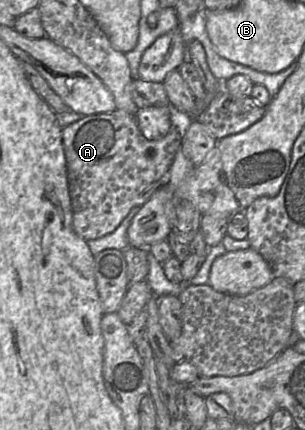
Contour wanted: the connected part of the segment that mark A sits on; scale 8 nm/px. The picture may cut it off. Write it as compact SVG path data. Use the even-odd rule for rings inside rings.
M115 110L113 112L99 113L93 115L82 116L78 121L62 128L62 144L67 163L67 178L68 178L68 190L71 198L72 208L72 228L76 234L78 234L85 241L97 239L113 232L120 223L129 214L133 207L141 207L153 194L154 192L166 184L168 181L168 173L174 157L179 149L181 149L183 139L183 130L178 125L173 125L169 133L159 140L148 140L141 133L136 115L132 115L122 110Z

